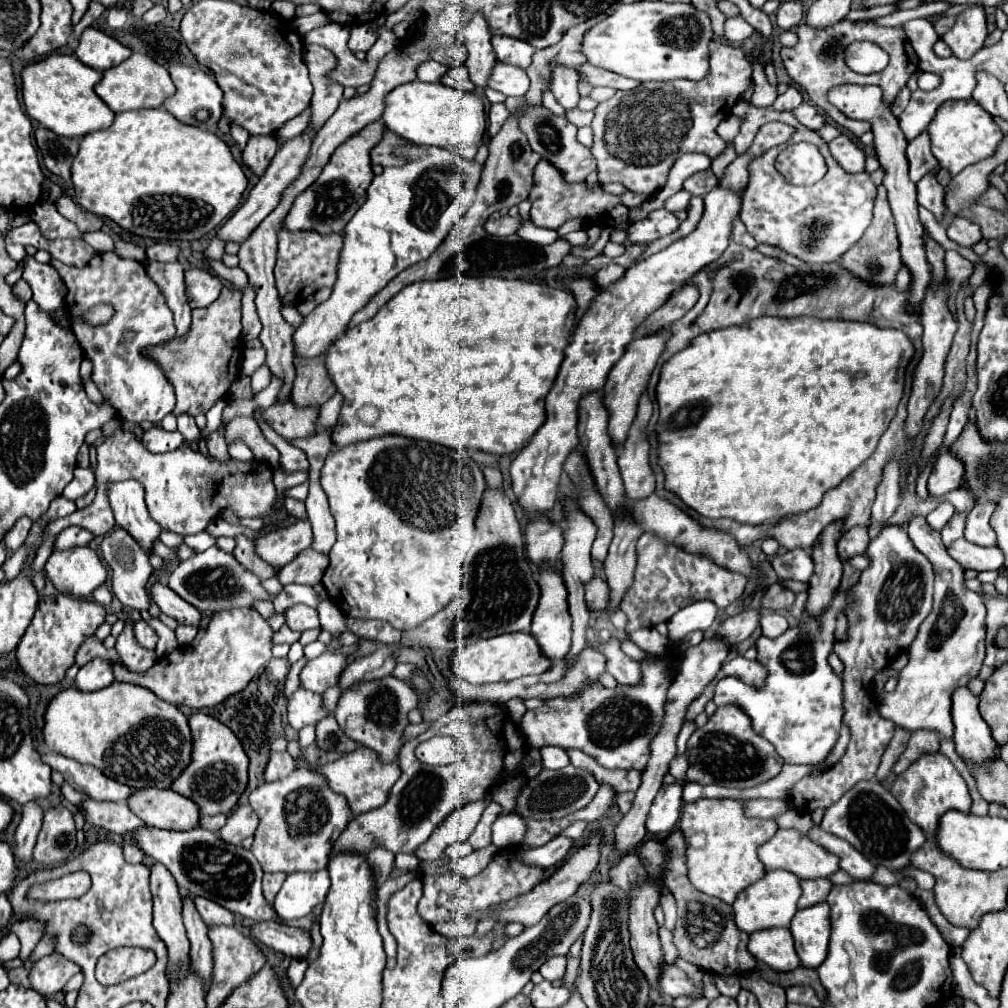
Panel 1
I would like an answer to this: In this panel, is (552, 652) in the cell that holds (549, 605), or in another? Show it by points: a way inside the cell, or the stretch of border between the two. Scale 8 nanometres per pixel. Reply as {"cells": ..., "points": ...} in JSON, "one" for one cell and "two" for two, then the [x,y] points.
{"cells":"one","points":[[552,629]]}

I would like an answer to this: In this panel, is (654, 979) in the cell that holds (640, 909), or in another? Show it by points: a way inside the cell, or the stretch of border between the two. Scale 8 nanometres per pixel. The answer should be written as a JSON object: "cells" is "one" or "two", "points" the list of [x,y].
{"cells":"one","points":[[645,961]]}

